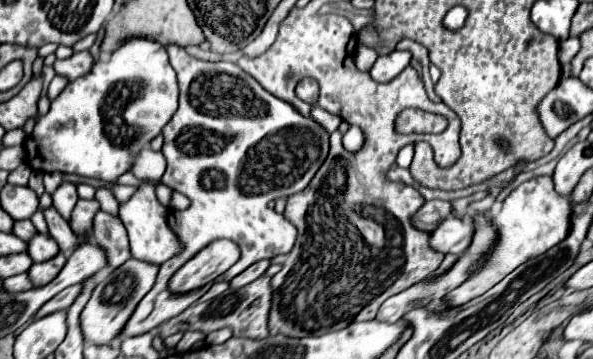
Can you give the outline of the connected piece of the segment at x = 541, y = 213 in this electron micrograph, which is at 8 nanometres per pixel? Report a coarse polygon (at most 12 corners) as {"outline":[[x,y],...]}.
{"outline":[[523,182],[493,218],[487,264],[447,300],[461,306],[567,238],[571,196]]}

